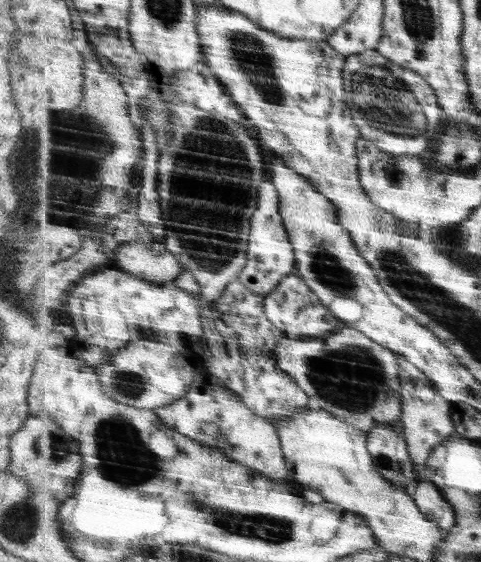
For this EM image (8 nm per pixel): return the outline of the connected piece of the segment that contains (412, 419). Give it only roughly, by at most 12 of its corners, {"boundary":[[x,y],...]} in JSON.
{"boundary":[[405,355],[402,428],[423,481],[456,433],[452,402]]}

